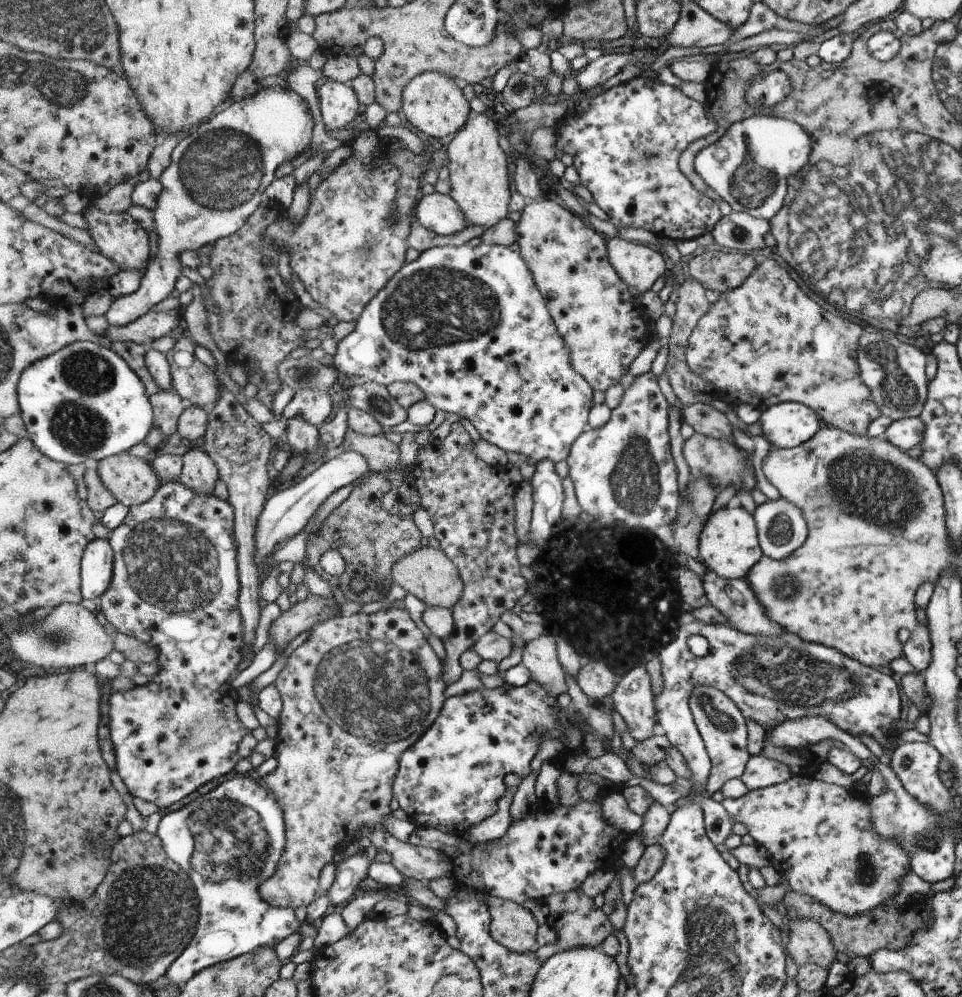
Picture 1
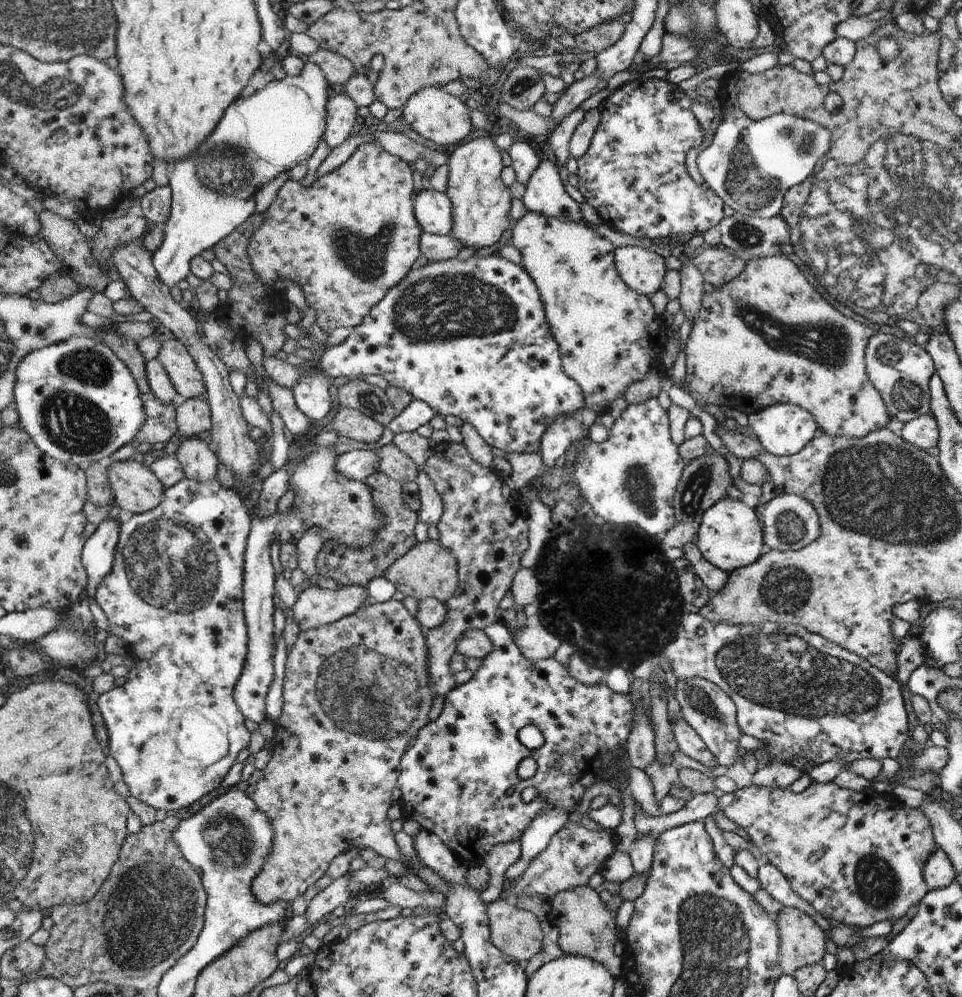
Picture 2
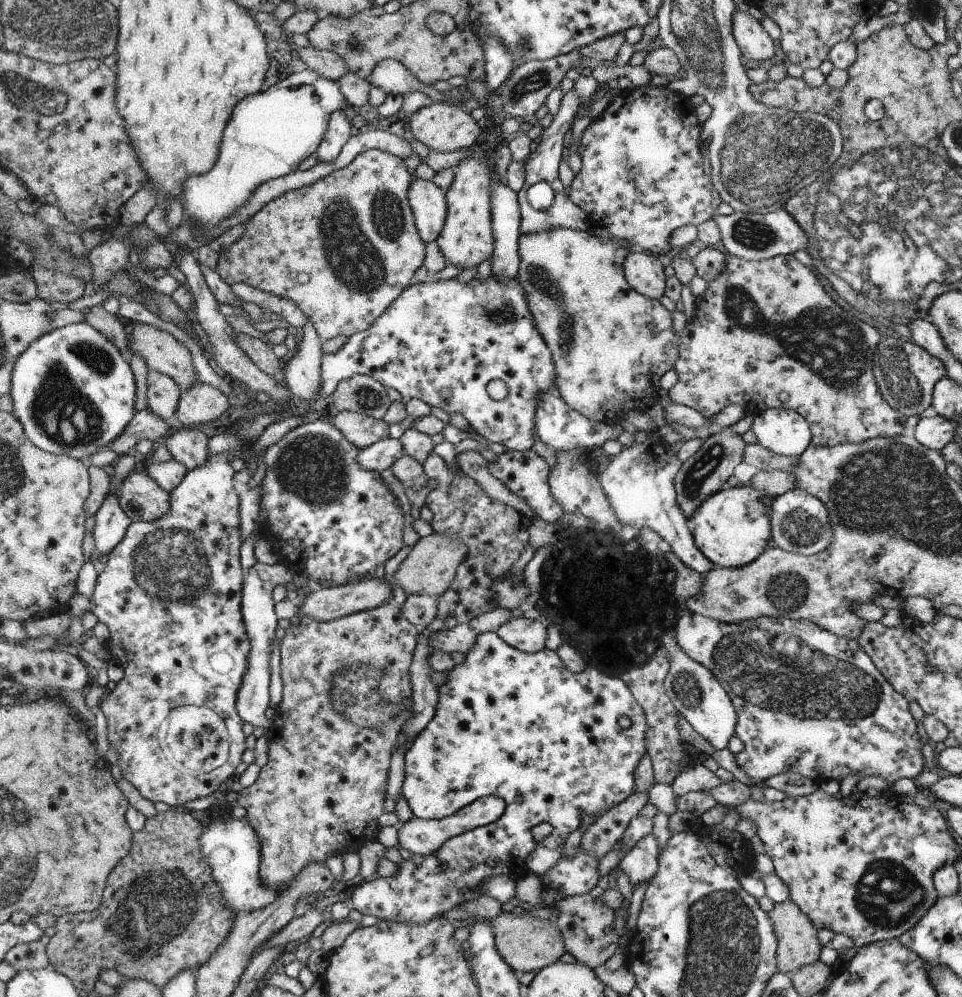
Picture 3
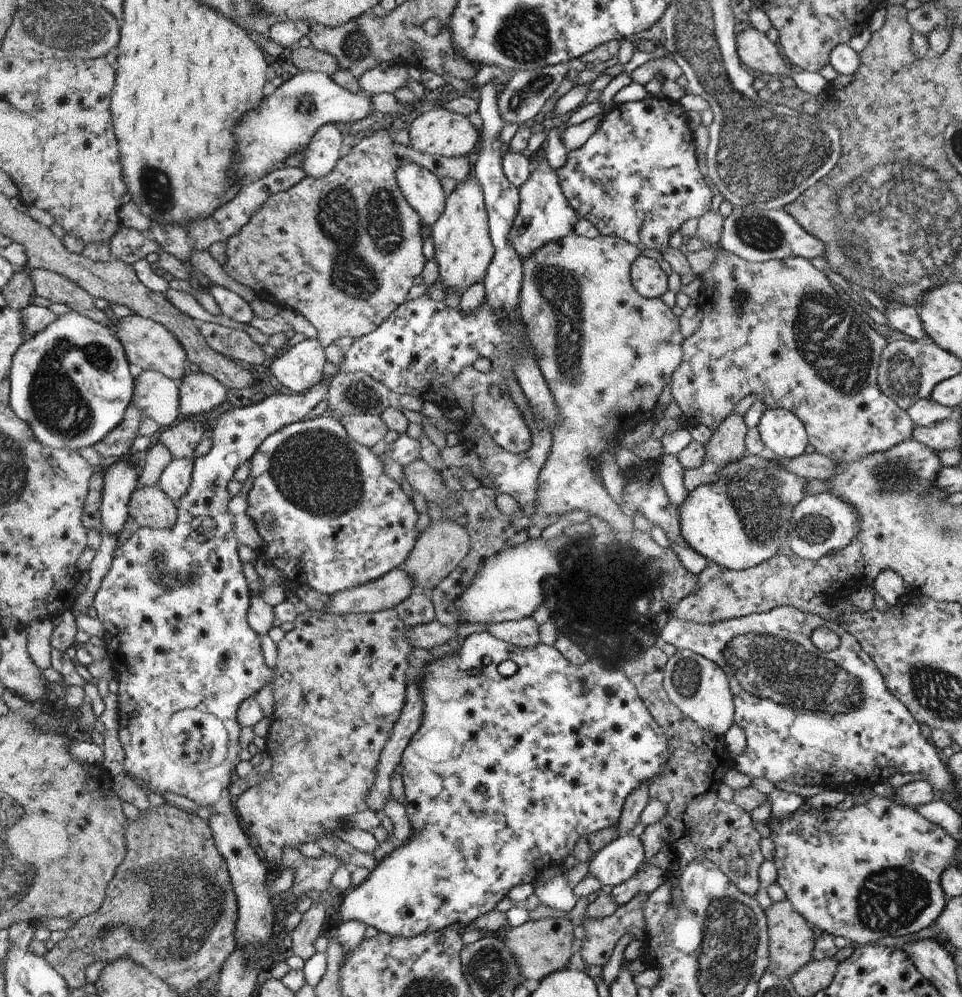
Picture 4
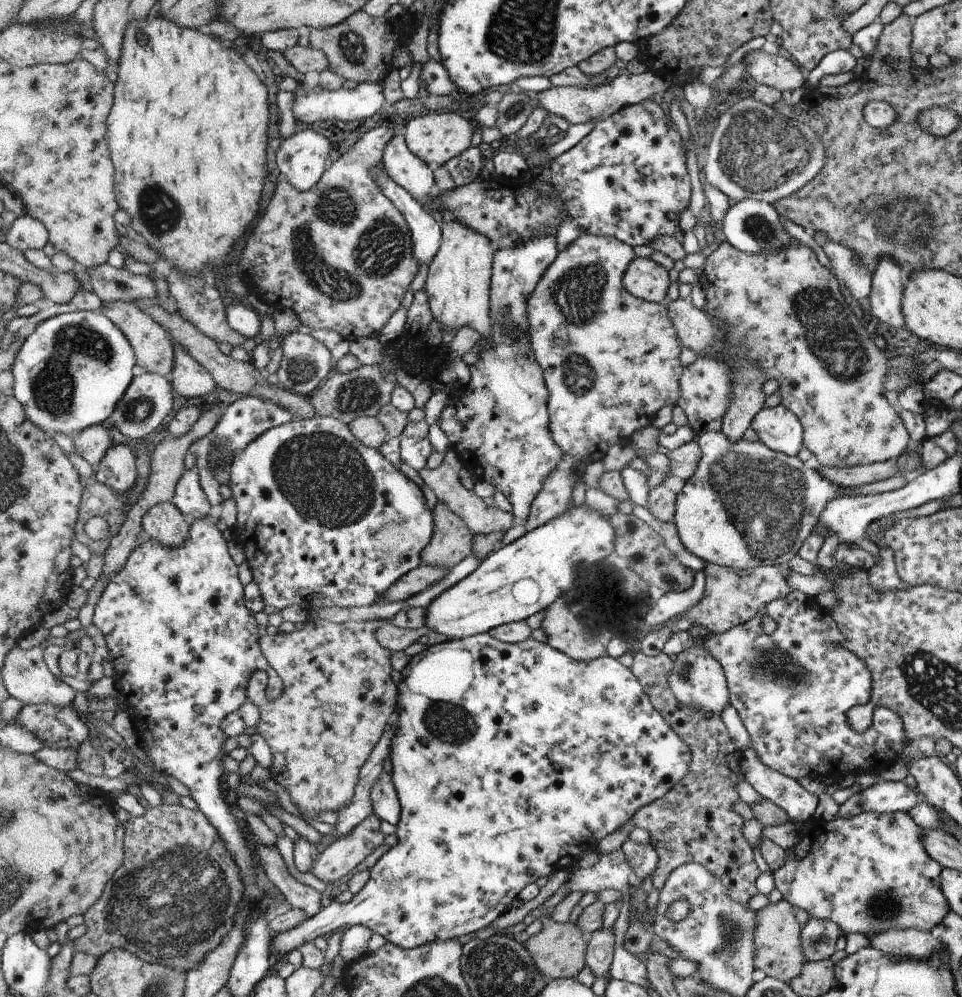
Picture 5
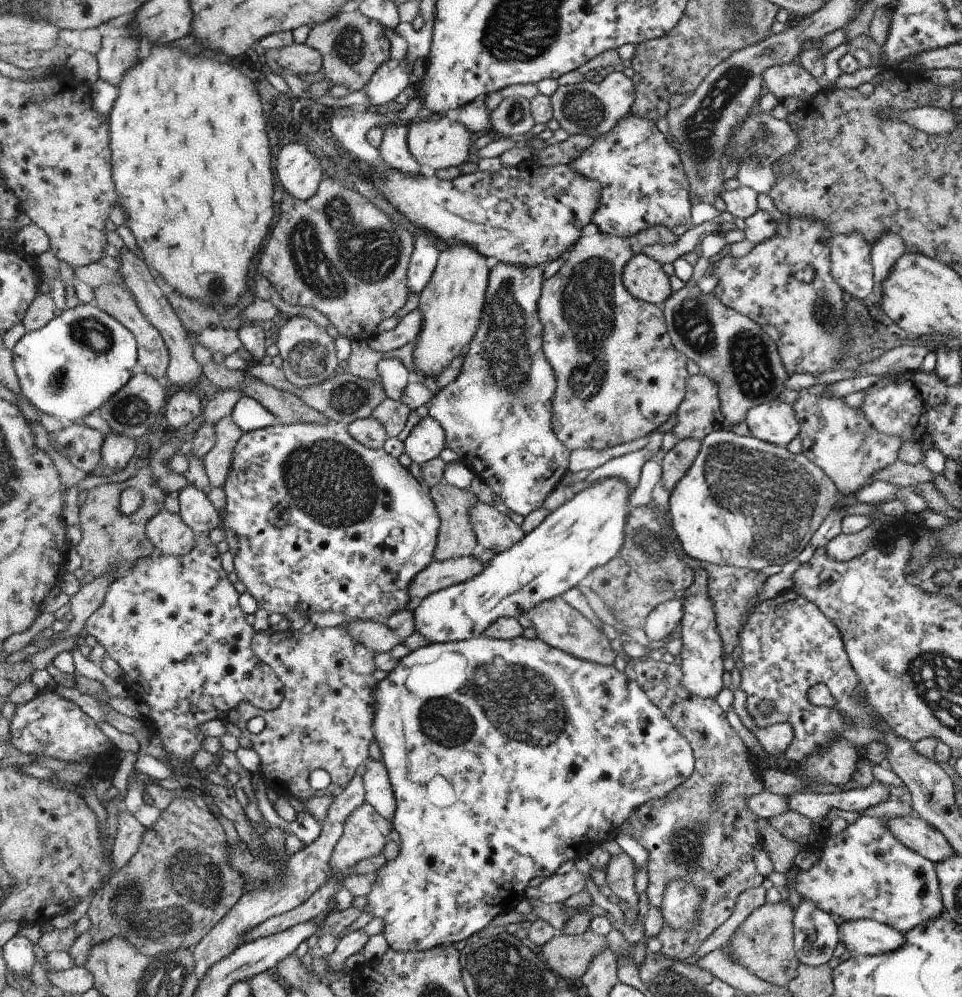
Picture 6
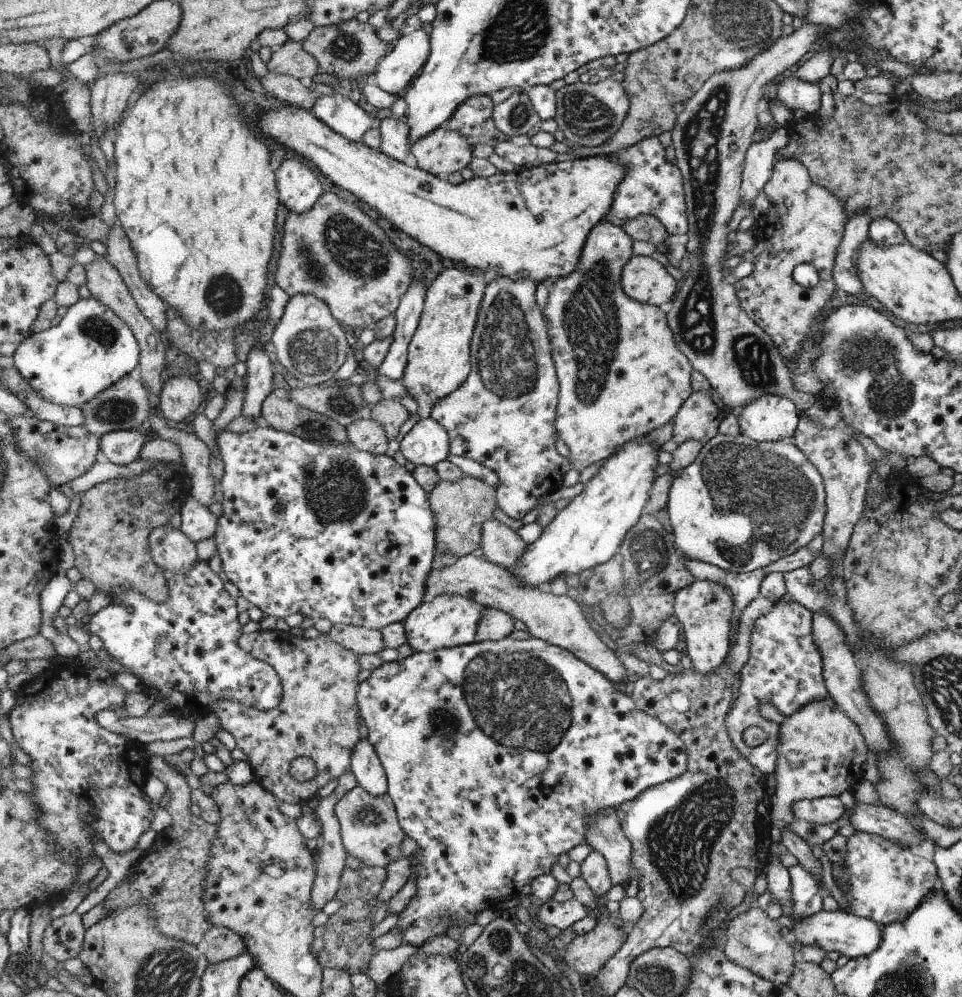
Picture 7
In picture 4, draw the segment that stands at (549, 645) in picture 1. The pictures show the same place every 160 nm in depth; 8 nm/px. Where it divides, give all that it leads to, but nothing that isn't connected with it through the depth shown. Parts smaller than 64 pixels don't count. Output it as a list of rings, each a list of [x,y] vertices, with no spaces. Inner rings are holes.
[[[531,616],[517,621],[490,623],[487,631],[517,647],[531,647],[540,643],[539,625]]]

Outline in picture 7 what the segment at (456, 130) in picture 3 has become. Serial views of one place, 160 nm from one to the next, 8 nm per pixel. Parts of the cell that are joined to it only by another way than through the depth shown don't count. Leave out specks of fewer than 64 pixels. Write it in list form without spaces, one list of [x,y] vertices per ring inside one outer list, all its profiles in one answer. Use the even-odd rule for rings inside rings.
[[[445,124],[412,143],[411,153],[416,158],[417,168],[440,178],[461,172],[472,160],[469,141]]]

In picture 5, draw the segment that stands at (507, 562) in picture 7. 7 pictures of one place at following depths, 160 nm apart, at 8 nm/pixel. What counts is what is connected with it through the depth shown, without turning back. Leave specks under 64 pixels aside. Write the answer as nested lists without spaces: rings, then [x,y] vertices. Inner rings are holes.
[[[453,448],[446,454],[442,461],[442,464],[432,469],[424,467],[419,470],[419,475],[425,482],[426,486],[430,490],[434,491],[439,501],[445,502],[474,532],[474,536],[478,535],[490,535],[491,533],[505,533],[509,531],[514,524],[514,514],[509,514],[506,511],[502,511],[495,506],[491,501],[477,496],[474,491],[466,489],[462,483],[460,483],[460,477],[458,472],[463,467],[458,455],[454,452]]]

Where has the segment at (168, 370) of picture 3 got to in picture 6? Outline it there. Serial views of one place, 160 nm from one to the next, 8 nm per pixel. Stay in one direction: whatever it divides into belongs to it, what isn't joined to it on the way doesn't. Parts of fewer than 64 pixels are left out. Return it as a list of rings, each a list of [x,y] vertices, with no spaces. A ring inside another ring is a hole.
[[[104,284],[104,286],[98,286],[98,288],[94,290],[94,295],[94,304],[98,309],[102,309],[108,313],[109,316],[120,321],[125,328],[128,328],[130,332],[133,333],[133,336],[137,337],[138,353],[140,354],[138,365],[141,372],[146,372],[150,374],[150,376],[154,376],[156,380],[165,379],[168,376],[170,363],[169,348],[161,336],[161,333],[154,328],[149,318],[138,308],[137,300],[133,294],[130,293],[130,290],[121,284]]]

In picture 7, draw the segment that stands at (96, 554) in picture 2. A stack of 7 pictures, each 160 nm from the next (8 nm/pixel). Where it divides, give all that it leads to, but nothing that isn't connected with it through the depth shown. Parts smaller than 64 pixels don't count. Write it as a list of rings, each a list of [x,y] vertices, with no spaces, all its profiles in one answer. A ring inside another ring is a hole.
[[[140,430],[113,431],[100,437],[101,450],[112,464],[127,465],[136,461],[146,437]]]

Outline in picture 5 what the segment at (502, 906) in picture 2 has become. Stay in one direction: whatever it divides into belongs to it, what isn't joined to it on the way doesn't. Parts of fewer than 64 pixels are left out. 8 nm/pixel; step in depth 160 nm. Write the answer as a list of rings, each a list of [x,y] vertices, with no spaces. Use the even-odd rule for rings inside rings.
[[[546,920],[544,924],[546,926],[543,926],[541,932],[529,937],[524,944],[535,962],[536,972],[554,979],[574,979],[586,965],[585,955],[588,952],[588,944],[581,928],[570,921],[559,923]]]

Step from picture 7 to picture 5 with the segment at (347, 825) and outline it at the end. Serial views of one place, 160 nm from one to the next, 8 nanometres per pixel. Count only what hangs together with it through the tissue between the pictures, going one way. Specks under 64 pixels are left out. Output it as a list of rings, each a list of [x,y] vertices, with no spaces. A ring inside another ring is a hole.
[[[374,812],[368,815],[349,835],[336,839],[312,864],[311,872],[326,884],[350,874],[374,848],[384,844],[380,820]]]

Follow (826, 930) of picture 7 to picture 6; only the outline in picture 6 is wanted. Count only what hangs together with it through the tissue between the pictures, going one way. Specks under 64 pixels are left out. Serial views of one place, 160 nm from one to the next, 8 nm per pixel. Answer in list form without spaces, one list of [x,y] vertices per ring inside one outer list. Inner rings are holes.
[[[862,919],[842,922],[840,935],[850,955],[878,955],[902,948],[907,934],[876,920]]]

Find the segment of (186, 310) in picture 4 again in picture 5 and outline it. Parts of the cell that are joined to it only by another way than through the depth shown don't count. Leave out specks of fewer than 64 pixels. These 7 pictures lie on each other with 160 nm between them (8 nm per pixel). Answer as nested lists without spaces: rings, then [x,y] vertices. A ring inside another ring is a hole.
[[[103,264],[89,270],[88,287],[100,297],[103,303],[158,298],[152,280],[146,275],[136,275],[110,264]]]

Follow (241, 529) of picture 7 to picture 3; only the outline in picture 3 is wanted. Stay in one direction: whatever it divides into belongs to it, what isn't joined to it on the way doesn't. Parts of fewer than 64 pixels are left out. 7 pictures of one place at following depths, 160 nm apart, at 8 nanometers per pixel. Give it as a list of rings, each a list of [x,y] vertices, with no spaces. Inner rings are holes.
[[[317,419],[313,423],[307,422],[298,425],[285,434],[278,442],[270,445],[264,451],[263,462],[266,464],[266,473],[261,483],[261,497],[259,502],[259,514],[263,515],[261,529],[267,541],[271,543],[271,546],[276,554],[283,560],[288,560],[292,563],[294,572],[305,576],[312,576],[312,583],[320,588],[335,587],[338,585],[345,585],[350,583],[350,580],[354,578],[360,578],[368,572],[372,572],[374,568],[382,566],[386,560],[390,560],[390,550],[392,550],[392,556],[396,556],[404,542],[402,542],[402,530],[404,530],[404,510],[400,508],[396,496],[390,492],[390,488],[382,482],[380,474],[370,469],[365,469],[359,463],[359,447],[354,443],[351,443],[345,436],[345,434],[335,425],[330,422],[325,422]]]

